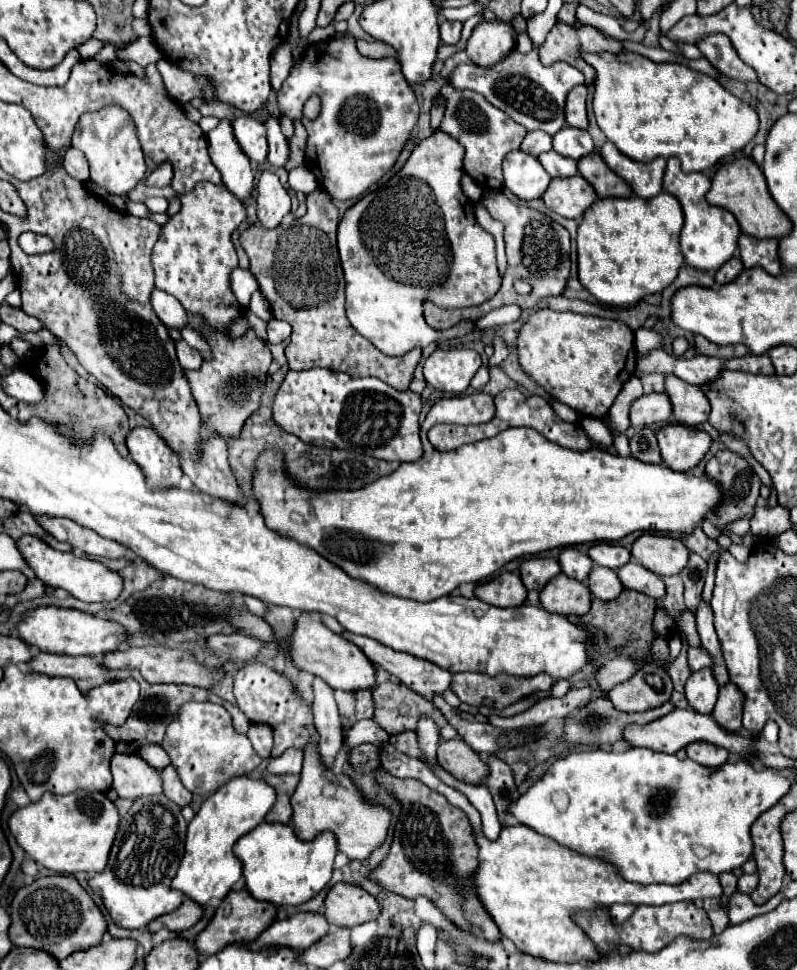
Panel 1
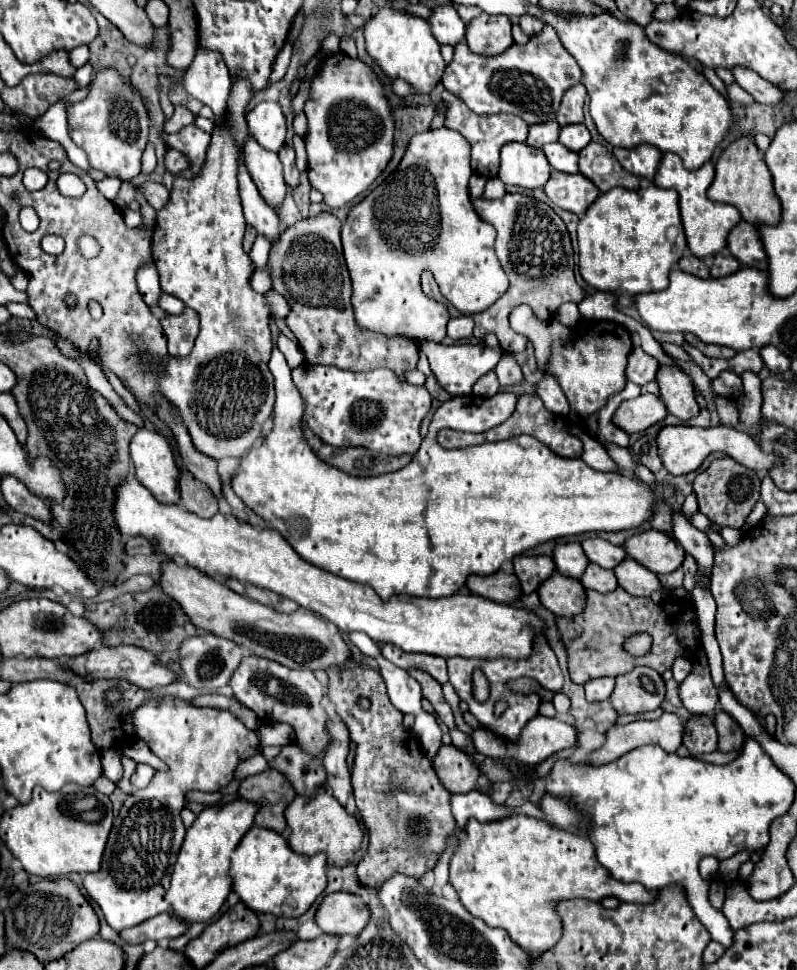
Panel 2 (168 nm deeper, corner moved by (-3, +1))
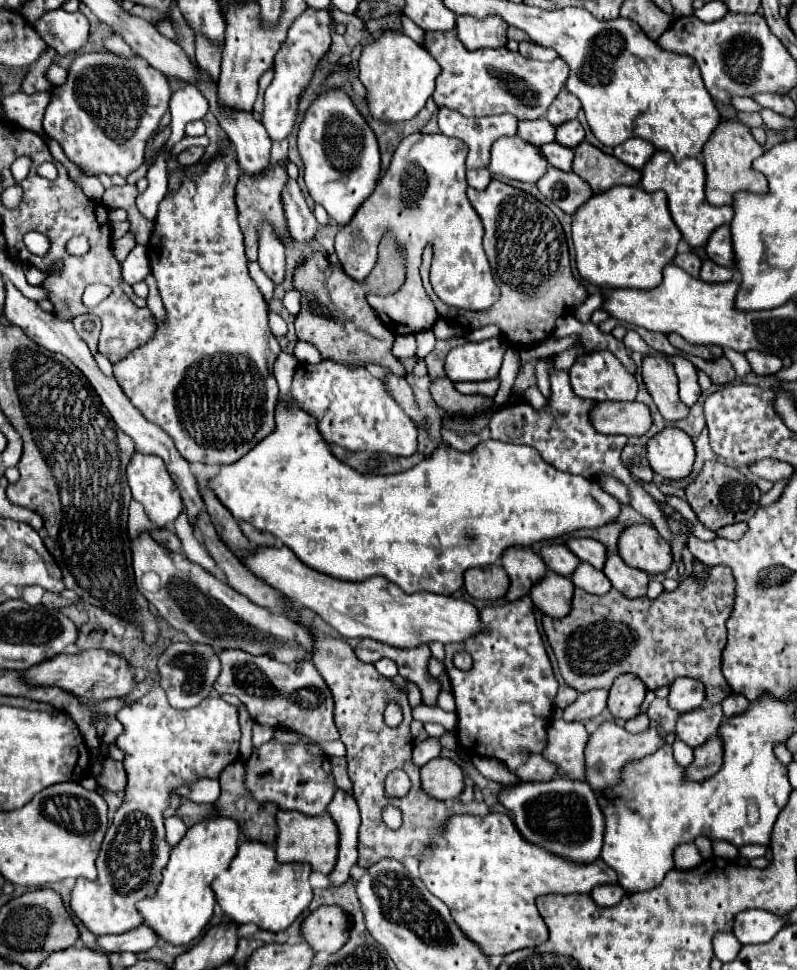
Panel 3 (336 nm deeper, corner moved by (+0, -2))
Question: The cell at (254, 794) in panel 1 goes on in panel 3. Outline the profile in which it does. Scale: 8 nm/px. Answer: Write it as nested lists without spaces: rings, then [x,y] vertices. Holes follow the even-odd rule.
[[[204,818],[202,822],[188,828],[184,838],[172,848],[170,860],[162,872],[162,884],[152,900],[138,902],[138,912],[144,916],[146,924],[170,944],[192,942],[204,926],[210,922],[216,896],[212,890],[212,880],[224,872],[238,852],[240,826],[232,818]]]

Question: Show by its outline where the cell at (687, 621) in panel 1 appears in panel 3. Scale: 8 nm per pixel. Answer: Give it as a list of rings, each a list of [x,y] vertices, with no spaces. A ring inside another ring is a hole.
[[[676,678],[670,686],[668,702],[674,710],[684,714],[684,712],[692,712],[700,708],[704,698],[706,698],[706,690],[704,690],[704,684],[700,684],[700,680]]]

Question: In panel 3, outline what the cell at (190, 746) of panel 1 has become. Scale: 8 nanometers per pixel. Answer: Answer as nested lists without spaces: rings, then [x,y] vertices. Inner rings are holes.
[[[154,688],[140,700],[124,706],[116,718],[124,726],[116,746],[126,752],[126,798],[102,842],[96,860],[98,878],[78,878],[70,900],[70,910],[96,936],[122,934],[144,924],[134,906],[138,900],[152,896],[162,882],[162,870],[172,850],[164,836],[162,812],[170,806],[170,796],[176,788],[190,786],[198,778],[218,778],[226,766],[240,758],[238,708],[222,698],[206,698],[190,710],[178,710],[168,704],[162,688]]]

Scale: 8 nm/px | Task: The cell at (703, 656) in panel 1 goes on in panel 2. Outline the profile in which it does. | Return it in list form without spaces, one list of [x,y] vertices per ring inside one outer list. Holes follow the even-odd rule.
[[[679,659],[679,661],[675,661],[675,665],[673,665],[673,679],[675,679],[677,683],[681,683],[681,681],[689,675],[689,671],[691,671],[691,661]]]

